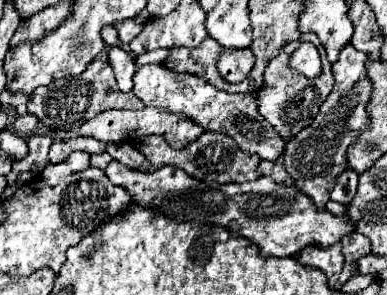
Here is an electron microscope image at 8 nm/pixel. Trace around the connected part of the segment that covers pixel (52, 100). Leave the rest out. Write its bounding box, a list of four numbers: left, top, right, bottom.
[27,58,145,130]

